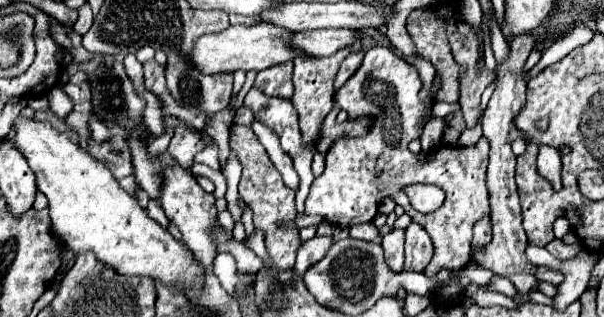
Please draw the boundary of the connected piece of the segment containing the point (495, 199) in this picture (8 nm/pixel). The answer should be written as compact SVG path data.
M524 33L524 35L512 35L506 39L508 43L508 59L498 67L498 81L496 89L488 101L488 107L482 117L482 129L484 137L490 141L490 165L488 165L488 189L490 189L490 217L492 217L492 227L494 227L494 237L492 243L483 250L474 250L474 257L482 267L490 269L494 275L506 277L514 283L516 291L520 297L528 299L530 293L538 291L540 281L536 279L536 267L526 261L526 231L522 227L520 219L520 201L518 201L518 191L516 191L516 181L514 181L514 167L516 167L516 157L510 149L510 143L514 139L524 139L518 129L512 127L514 113L526 105L526 81L524 75L528 73L524 69L524 63L530 55L530 51L536 45L534 33Z

